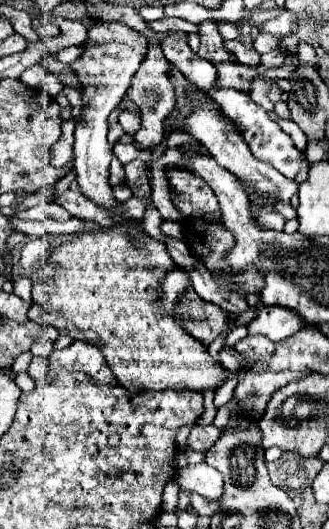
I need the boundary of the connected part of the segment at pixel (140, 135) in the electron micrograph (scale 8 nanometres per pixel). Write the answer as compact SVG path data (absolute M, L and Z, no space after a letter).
M149 43L149 51L147 51L147 57L145 61L141 63L141 67L137 69L137 75L133 75L133 83L127 91L127 97L139 107L141 111L141 129L133 135L135 143L139 145L139 149L149 149L149 147L155 147L163 141L163 133L165 133L165 127L163 127L163 121L167 119L167 115L175 109L175 91L173 91L173 85L169 81L169 71L171 71L171 63L165 59L163 51L161 51L161 45L157 43Z

